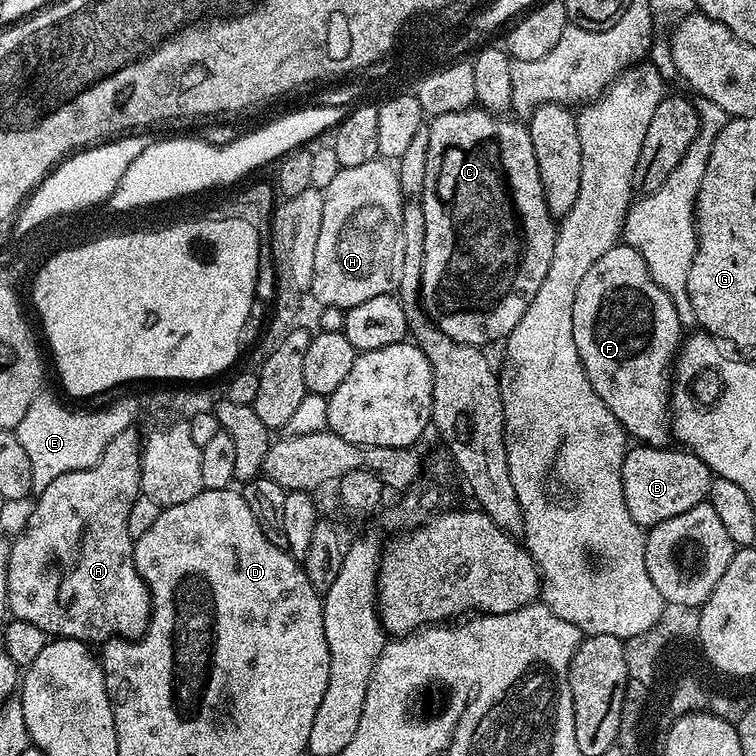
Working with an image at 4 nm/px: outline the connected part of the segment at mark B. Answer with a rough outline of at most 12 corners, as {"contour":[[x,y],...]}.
{"contour":[[632,446],[624,501],[651,526],[707,501],[694,453]]}

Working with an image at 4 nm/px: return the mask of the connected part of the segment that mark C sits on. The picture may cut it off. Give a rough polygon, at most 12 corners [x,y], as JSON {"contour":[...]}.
{"contour":[[431,117],[428,319],[503,341],[558,224],[530,134]]}

